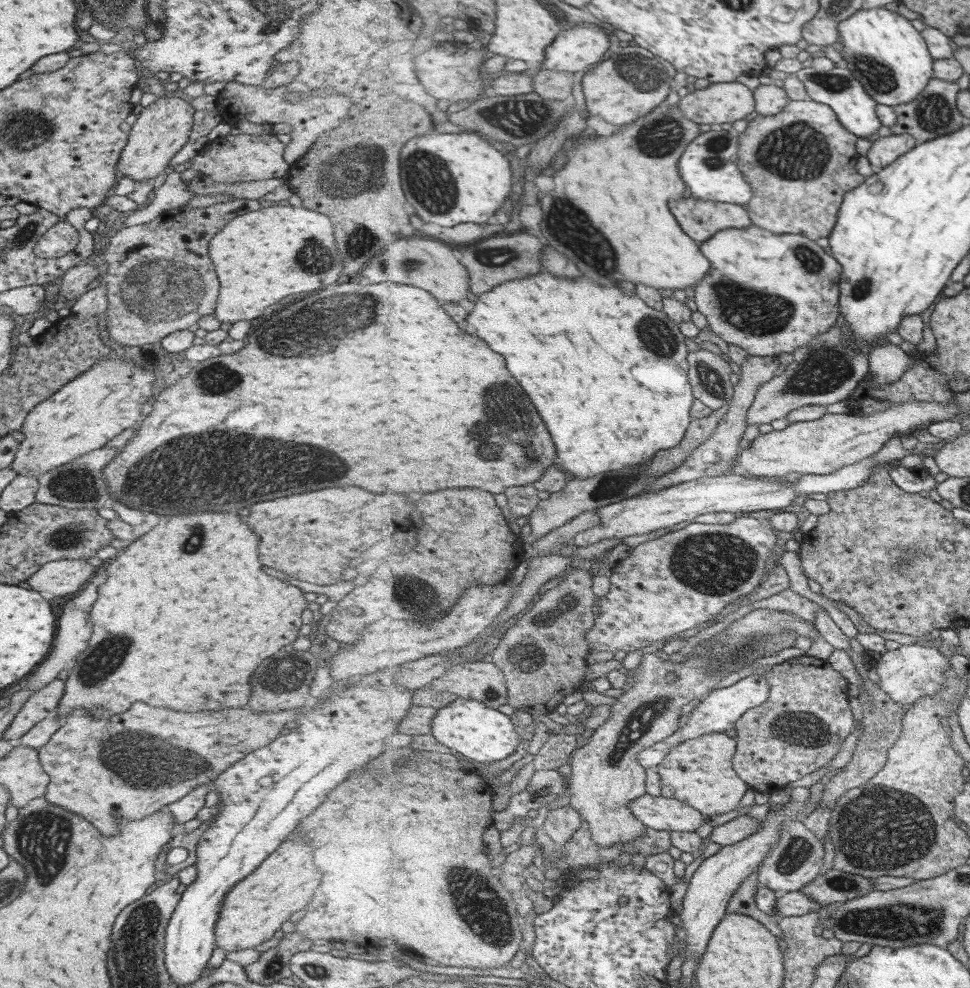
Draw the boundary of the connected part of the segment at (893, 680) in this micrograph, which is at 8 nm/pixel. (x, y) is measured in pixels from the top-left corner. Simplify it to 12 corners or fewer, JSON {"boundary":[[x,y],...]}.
{"boundary":[[913,643],[881,654],[879,687],[914,705],[944,687],[954,663]]}

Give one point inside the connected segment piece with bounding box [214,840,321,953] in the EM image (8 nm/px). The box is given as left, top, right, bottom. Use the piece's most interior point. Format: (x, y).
(253, 909)

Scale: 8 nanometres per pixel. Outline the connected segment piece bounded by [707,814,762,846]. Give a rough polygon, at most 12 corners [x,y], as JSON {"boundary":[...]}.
{"boundary":[[739,814],[715,827],[707,841],[737,844],[756,833],[761,819]]}

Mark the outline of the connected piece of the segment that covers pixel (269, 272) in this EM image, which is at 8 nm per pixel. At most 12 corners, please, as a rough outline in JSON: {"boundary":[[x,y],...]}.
{"boundary":[[261,204],[208,242],[214,317],[334,284],[327,216]]}

